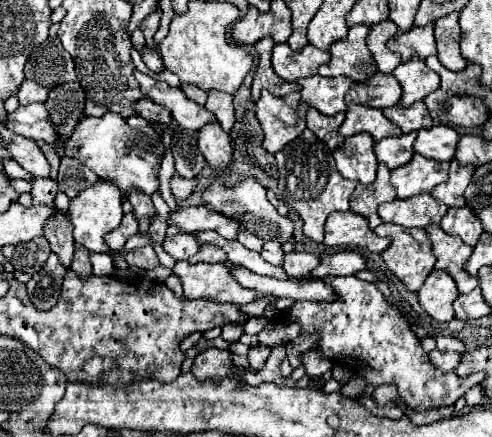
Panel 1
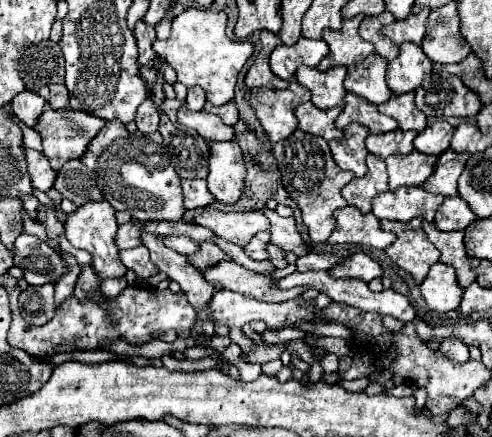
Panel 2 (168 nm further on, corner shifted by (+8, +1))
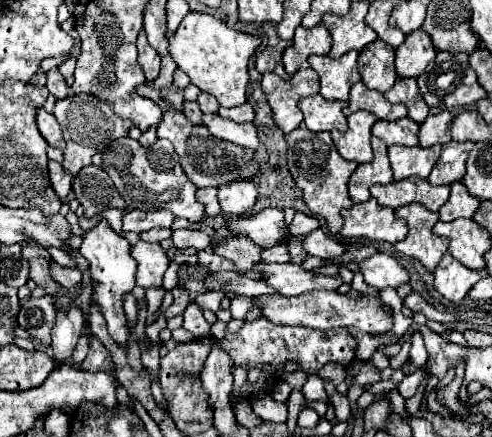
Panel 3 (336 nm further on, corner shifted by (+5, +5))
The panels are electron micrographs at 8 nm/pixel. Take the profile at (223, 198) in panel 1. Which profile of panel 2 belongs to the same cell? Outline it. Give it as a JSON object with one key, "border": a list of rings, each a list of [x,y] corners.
{"border":[[[266,207],[260,209],[260,213],[264,213],[270,221],[270,243],[280,247],[282,251],[294,251],[296,255],[306,255],[308,249],[302,243],[300,233],[296,231],[294,225],[294,217],[280,217],[276,211],[270,211]]]}

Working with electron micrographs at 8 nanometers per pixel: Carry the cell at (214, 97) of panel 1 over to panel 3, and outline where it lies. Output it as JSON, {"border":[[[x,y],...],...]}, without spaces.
{"border":[[[243,103],[243,105],[231,107],[231,109],[221,107],[221,109],[219,109],[219,115],[225,117],[225,119],[231,119],[231,121],[235,121],[235,123],[247,123],[247,121],[253,121],[255,111],[253,111],[251,103]]]}

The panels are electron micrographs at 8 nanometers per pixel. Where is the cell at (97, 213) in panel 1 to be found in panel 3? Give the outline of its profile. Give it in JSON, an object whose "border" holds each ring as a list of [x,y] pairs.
{"border":[[[101,221],[93,229],[89,229],[83,235],[83,243],[79,247],[79,253],[89,261],[89,273],[93,279],[93,303],[99,307],[101,315],[107,321],[107,329],[115,343],[119,343],[127,351],[127,341],[131,337],[131,325],[127,321],[127,315],[123,311],[123,299],[127,293],[135,287],[135,269],[137,263],[131,257],[131,245],[125,237],[117,235],[107,221]]]}

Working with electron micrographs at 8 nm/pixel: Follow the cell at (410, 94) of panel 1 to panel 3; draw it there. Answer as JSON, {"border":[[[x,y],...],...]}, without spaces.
{"border":[[[423,29],[411,31],[411,35],[405,35],[405,41],[395,49],[397,75],[401,79],[419,77],[431,59],[435,59],[431,37]]]}

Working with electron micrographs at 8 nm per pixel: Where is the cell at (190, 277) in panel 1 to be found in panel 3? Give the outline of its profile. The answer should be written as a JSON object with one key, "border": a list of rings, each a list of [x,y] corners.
{"border":[[[259,263],[255,265],[255,269],[261,273],[269,273],[269,277],[265,279],[267,285],[275,287],[281,295],[287,295],[287,297],[295,297],[315,289],[337,289],[343,283],[341,275],[335,275],[335,277],[319,275],[295,263],[273,263],[273,265]]]}

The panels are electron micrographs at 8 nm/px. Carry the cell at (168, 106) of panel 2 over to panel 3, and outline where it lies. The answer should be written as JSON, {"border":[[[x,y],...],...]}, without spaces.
{"border":[[[185,101],[185,105],[183,105],[183,115],[193,123],[193,125],[203,125],[203,121],[201,121],[201,109],[199,109],[199,105],[195,103],[195,101]]]}

